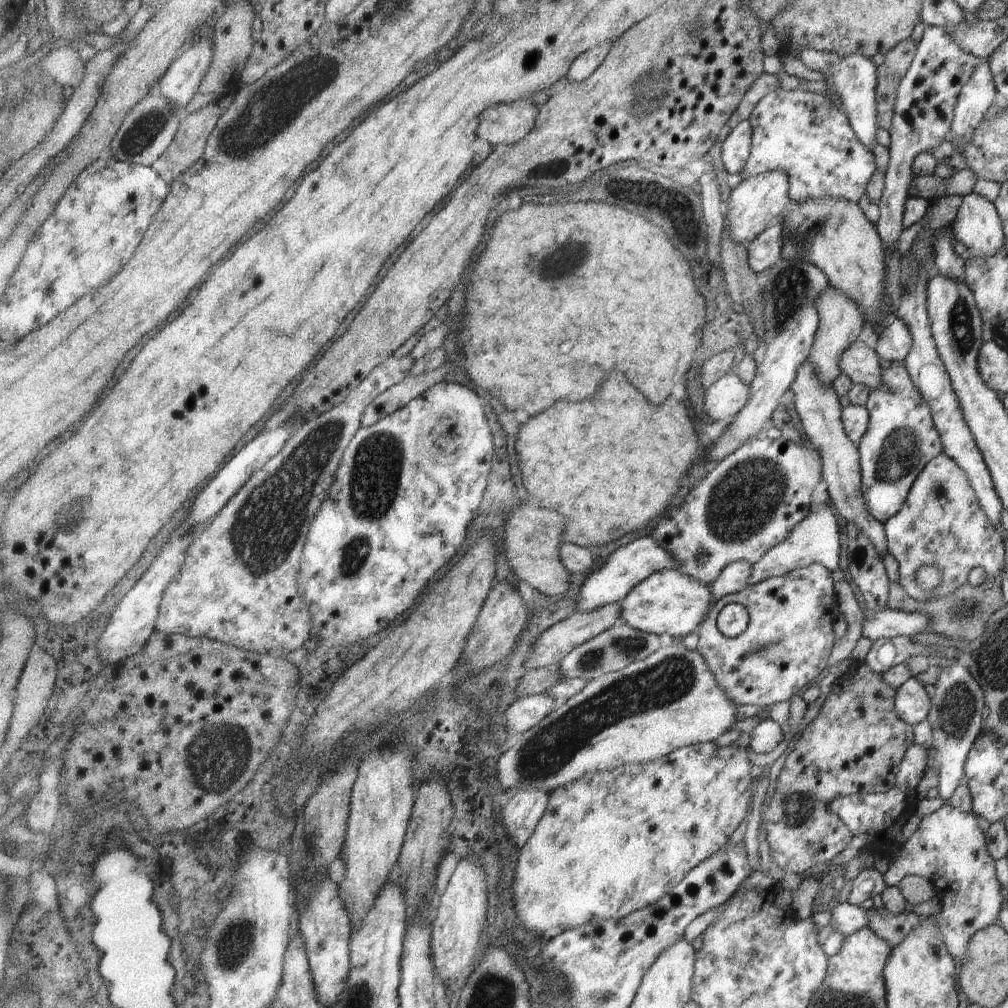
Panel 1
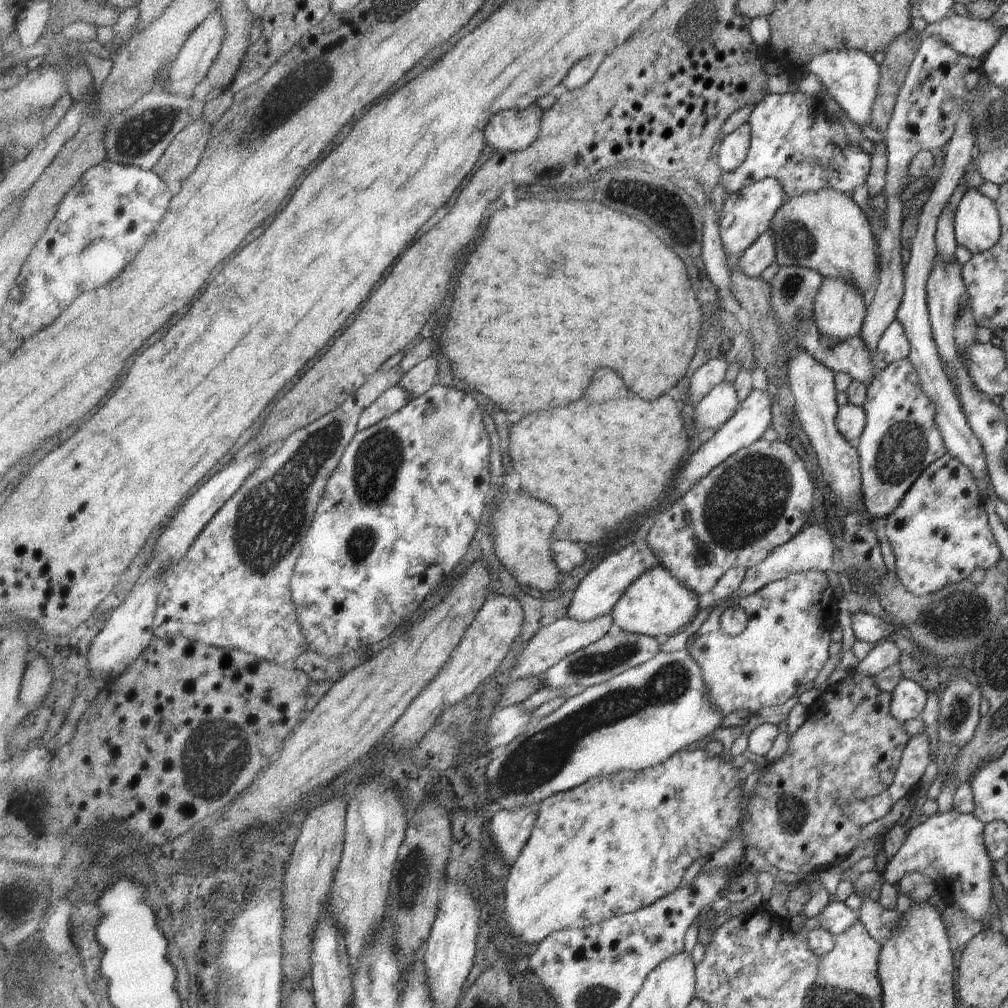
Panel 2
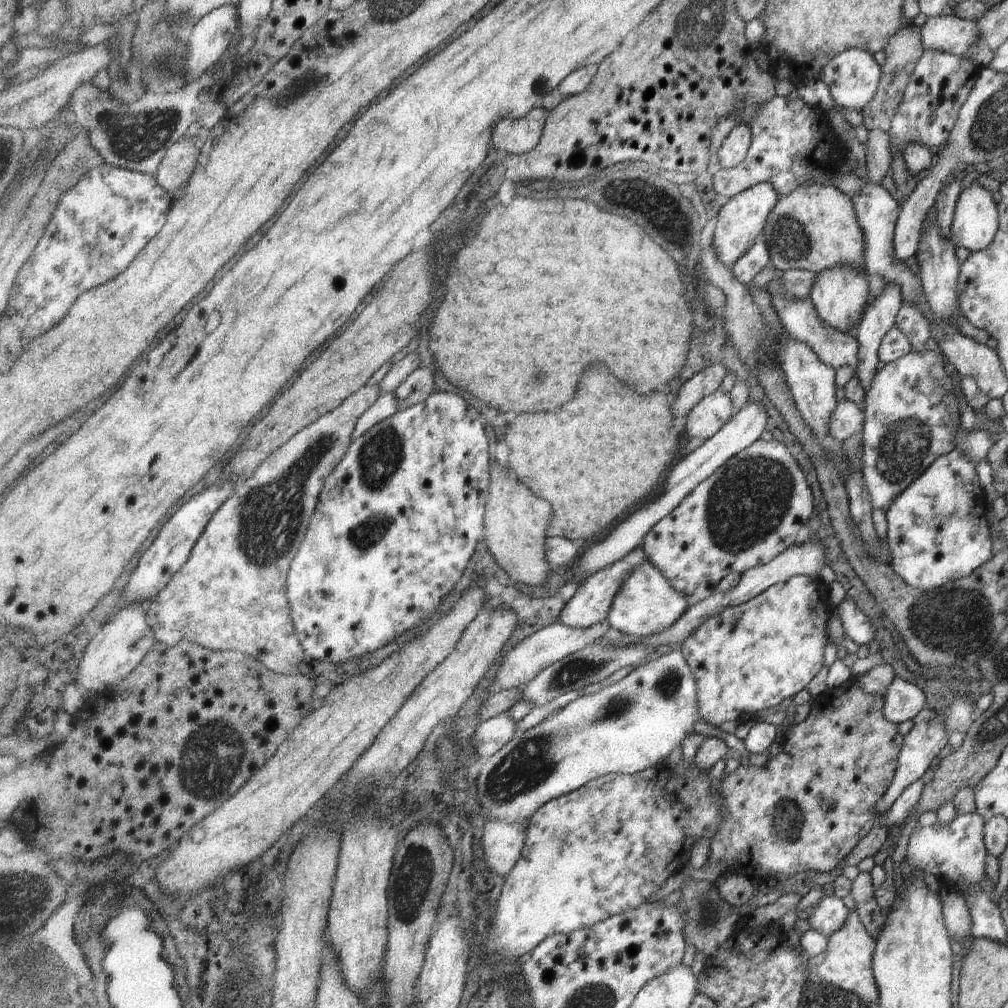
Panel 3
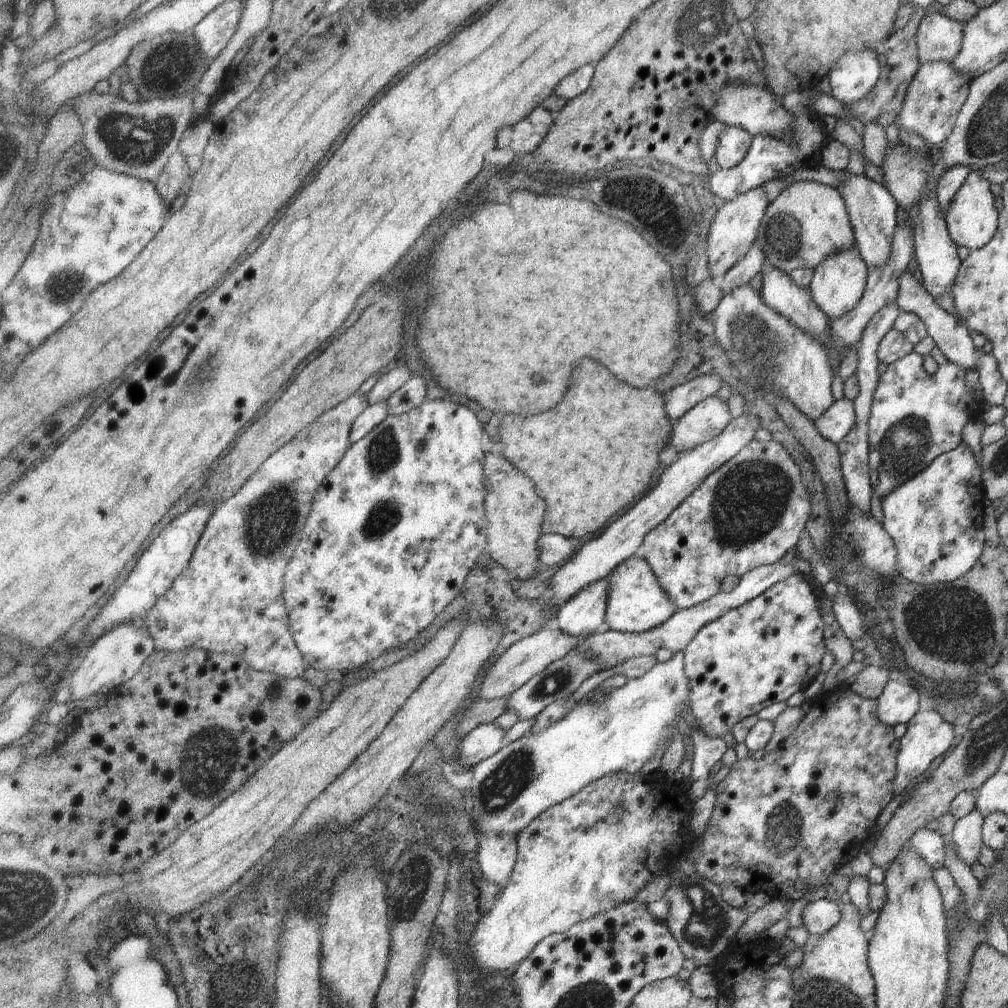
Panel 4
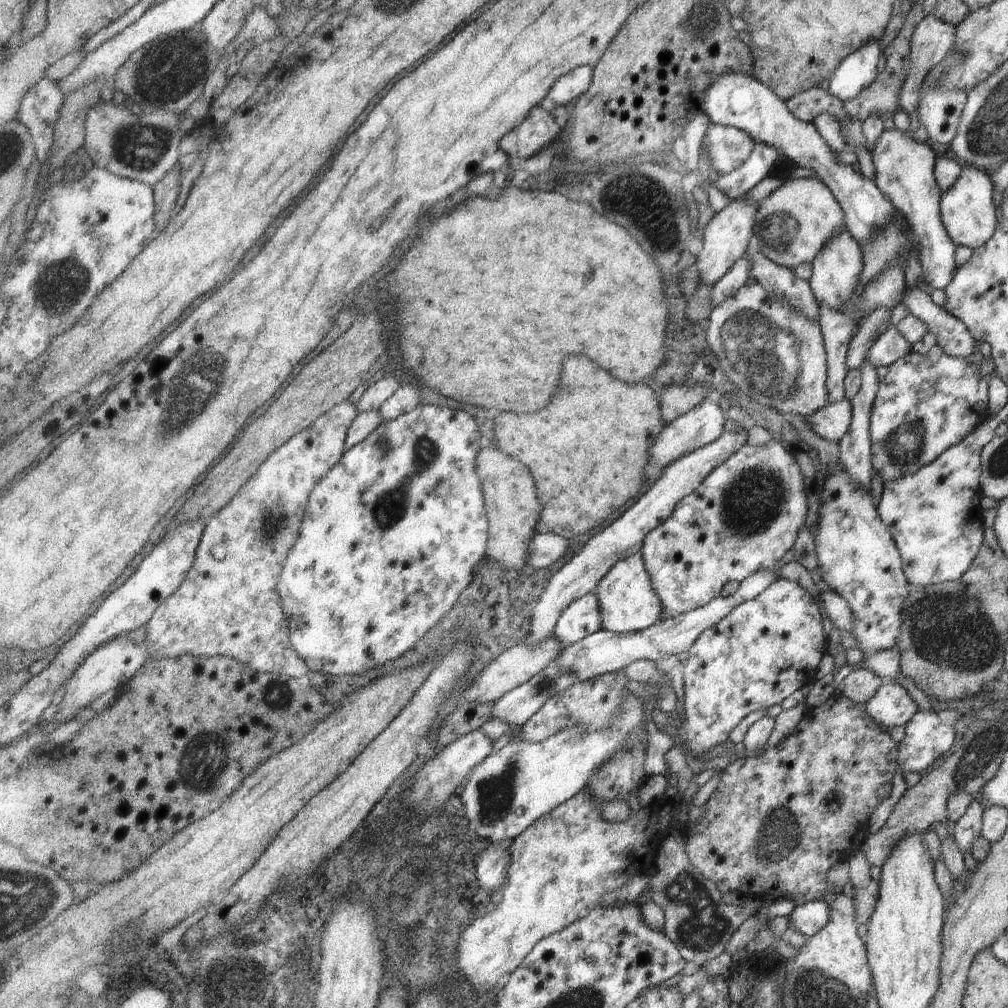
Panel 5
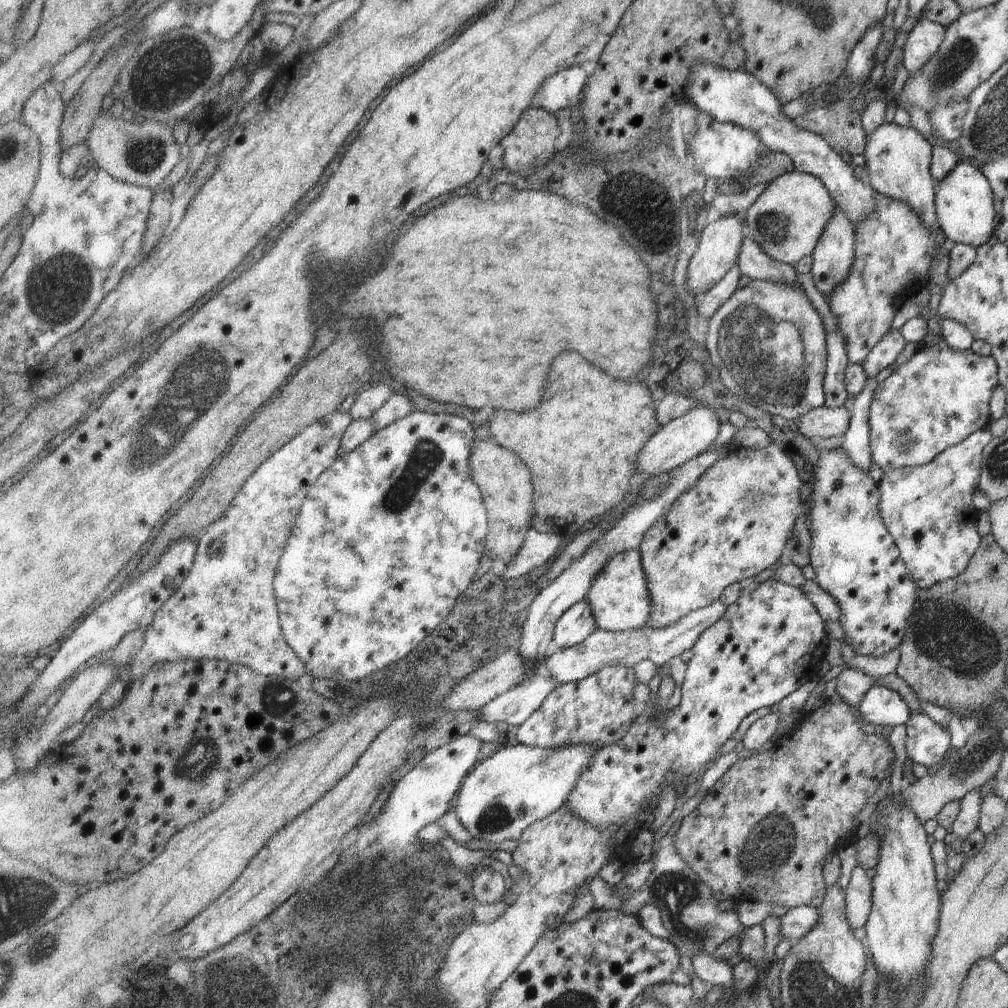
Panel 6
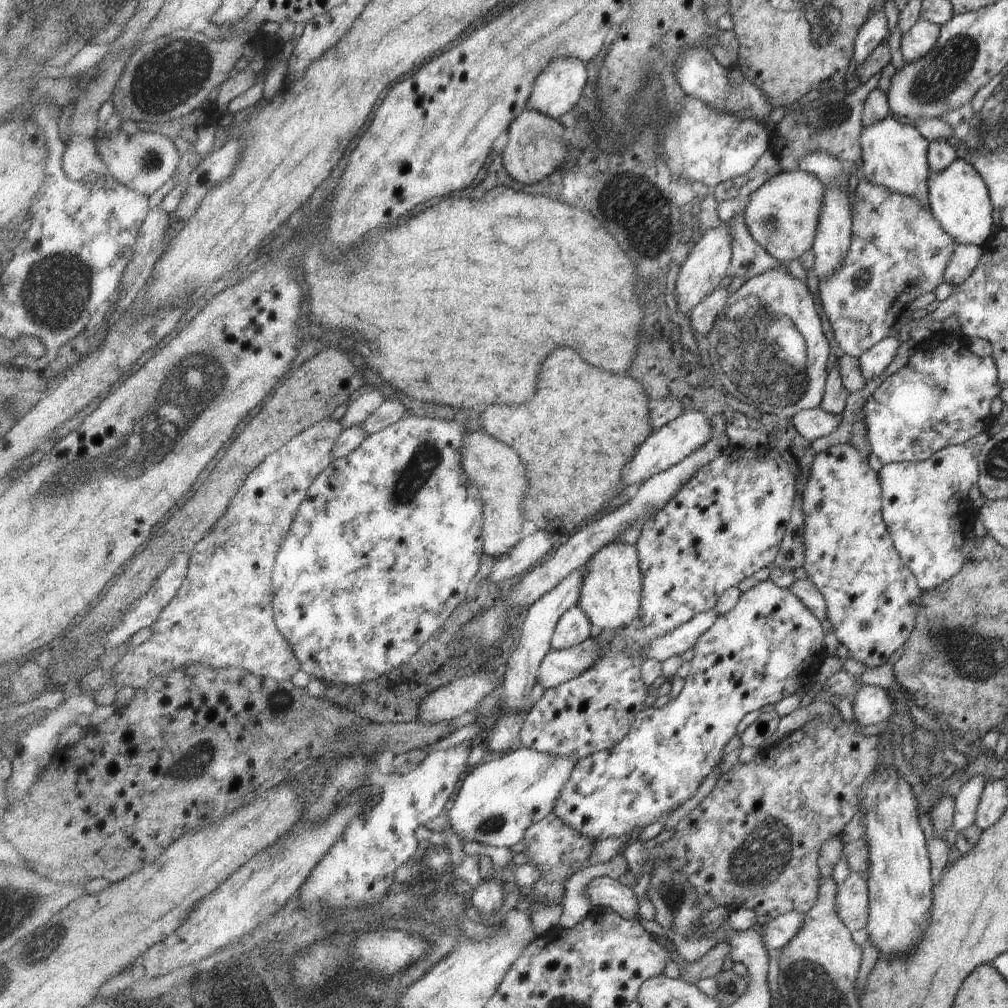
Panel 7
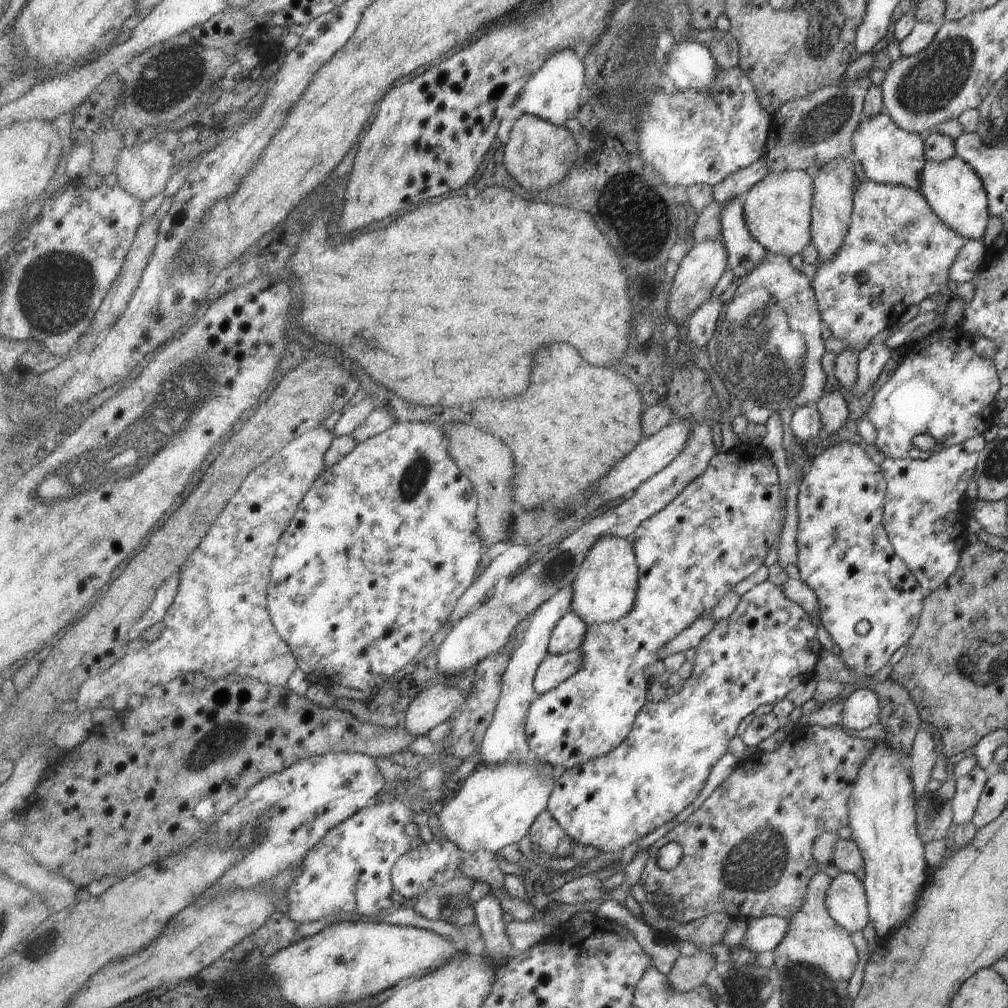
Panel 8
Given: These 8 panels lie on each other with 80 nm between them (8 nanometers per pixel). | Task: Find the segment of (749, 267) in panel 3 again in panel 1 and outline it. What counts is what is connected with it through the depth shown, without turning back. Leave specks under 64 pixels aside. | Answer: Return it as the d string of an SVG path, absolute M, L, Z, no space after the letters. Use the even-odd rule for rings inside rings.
M778 220L776 225L769 227L763 234L752 240L748 246L748 263L752 271L763 272L767 268L771 269L767 280L763 284L765 286L765 306L767 306L767 310L763 310L763 316L765 316L763 318L763 322L765 322L765 340L761 344L764 344L766 349L764 359L761 366L759 366L759 372L757 372L755 380L751 384L751 394L748 403L734 420L729 421L727 430L715 440L708 452L709 458L716 464L731 453L734 453L744 444L747 444L751 439L763 435L763 431L771 425L772 416L777 410L777 400L779 400L779 397L785 390L792 386L797 367L805 362L805 360L808 360L811 355L812 342L815 338L816 328L819 326L819 314L816 312L815 302L829 286L828 277L820 269L810 265L807 261L801 261L799 258L793 259L791 262L781 259L781 241L782 232L780 220Z

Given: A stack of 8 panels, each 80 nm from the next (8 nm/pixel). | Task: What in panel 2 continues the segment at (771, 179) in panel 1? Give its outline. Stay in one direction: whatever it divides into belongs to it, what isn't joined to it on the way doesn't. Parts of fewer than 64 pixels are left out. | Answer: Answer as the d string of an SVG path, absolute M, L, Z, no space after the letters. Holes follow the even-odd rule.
M765 178L759 182L753 182L750 186L745 186L743 190L727 196L721 212L721 241L725 246L726 256L742 256L757 240L761 239L765 232L772 228L773 220L776 219L777 212L784 206L787 194L784 186L777 178Z

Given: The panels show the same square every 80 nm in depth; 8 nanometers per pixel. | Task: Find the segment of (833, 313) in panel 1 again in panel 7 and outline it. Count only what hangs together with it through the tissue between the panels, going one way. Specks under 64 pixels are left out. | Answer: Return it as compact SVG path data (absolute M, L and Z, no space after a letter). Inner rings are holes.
M833 182L833 184L823 184L825 188L824 203L821 204L820 222L817 223L815 238L813 238L812 251L815 257L812 269L815 276L827 278L833 274L833 270L839 268L841 260L845 258L851 242L852 222L847 202L847 194L843 184Z

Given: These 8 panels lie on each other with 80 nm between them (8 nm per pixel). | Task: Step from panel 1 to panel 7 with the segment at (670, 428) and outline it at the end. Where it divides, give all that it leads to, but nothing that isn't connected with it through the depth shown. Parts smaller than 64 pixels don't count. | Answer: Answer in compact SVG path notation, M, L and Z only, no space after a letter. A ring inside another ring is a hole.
M557 348L549 360L543 364L541 372L539 372L539 382L537 382L537 394L535 398L529 402L529 404L521 404L521 406L487 406L487 410L483 412L481 420L483 420L482 427L487 430L493 438L500 440L501 442L507 442L511 444L513 448L517 448L523 464L525 464L525 470L527 470L527 476L529 476L529 492L527 496L524 496L522 500L524 506L524 517L526 520L532 520L539 530L548 532L549 530L561 530L564 526L564 531L560 534L560 538L564 540L566 537L571 536L577 532L585 522L587 516L597 514L603 506L605 506L620 490L622 486L622 470L623 467L636 455L636 450L647 440L654 430L650 424L650 407L651 398L648 394L645 394L645 388L637 382L637 380L631 380L629 376L617 376L617 374L611 374L607 370L601 370L601 368L595 368L591 366L589 362L585 362L573 348Z

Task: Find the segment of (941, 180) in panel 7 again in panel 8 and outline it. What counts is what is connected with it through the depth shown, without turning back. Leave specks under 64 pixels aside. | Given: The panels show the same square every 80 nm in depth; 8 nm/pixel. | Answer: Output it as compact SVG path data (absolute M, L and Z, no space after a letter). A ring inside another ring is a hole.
M957 156L943 162L926 160L919 174L919 191L937 220L961 236L961 240L982 240L989 217L987 196L979 178L963 160Z

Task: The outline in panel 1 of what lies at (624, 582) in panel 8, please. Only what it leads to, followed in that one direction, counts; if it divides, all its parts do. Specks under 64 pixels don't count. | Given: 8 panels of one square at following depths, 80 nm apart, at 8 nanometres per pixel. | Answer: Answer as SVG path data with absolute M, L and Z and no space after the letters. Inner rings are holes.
M665 569L653 573L633 587L629 596L622 600L621 622L646 633L660 635L666 632L672 637L684 638L694 632L713 604L711 585L708 587L697 579L684 575L679 569Z

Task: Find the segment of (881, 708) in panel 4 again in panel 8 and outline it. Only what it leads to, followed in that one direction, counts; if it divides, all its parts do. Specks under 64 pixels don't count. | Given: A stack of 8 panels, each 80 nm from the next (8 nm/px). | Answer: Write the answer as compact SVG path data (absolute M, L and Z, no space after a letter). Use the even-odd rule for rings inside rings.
M869 688L851 692L841 710L841 724L847 730L860 731L875 725L879 720L879 698Z

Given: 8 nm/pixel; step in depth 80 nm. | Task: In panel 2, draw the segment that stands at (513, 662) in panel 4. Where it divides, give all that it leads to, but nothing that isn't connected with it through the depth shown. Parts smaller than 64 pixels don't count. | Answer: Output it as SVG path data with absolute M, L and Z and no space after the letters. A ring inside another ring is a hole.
M605 614L605 616L599 616L599 618L589 620L589 622L579 622L575 618L566 617L553 622L549 626L545 626L543 630L525 645L525 649L519 654L519 660L517 660L515 668L510 670L508 674L499 677L501 683L510 682L511 680L524 680L525 678L540 676L548 672L567 656L607 636L609 628L613 626L613 623L612 614Z

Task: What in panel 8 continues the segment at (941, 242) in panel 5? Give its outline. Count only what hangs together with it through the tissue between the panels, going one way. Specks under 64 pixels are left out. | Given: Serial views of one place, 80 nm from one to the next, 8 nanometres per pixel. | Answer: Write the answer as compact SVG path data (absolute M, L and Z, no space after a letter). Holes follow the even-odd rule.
M875 114L857 124L851 136L851 148L860 176L877 184L904 186L919 191L919 174L925 164L923 139L916 133L901 130L886 114Z

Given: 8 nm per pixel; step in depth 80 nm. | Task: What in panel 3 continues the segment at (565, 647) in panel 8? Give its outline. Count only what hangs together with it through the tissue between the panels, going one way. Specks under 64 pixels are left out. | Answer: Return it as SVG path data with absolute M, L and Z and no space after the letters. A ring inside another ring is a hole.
M637 546L633 552L625 554L623 560L595 572L593 576L589 576L587 580L583 580L578 584L578 590L574 596L567 602L567 606L563 612L561 612L560 622L571 626L571 628L590 628L595 624L600 624L603 620L608 620L609 612L613 608L613 602L615 602L615 596L619 594L619 588L621 584L625 584L625 580L629 576L633 576L631 572L641 566L643 562L649 562L649 554L645 552L643 546Z

